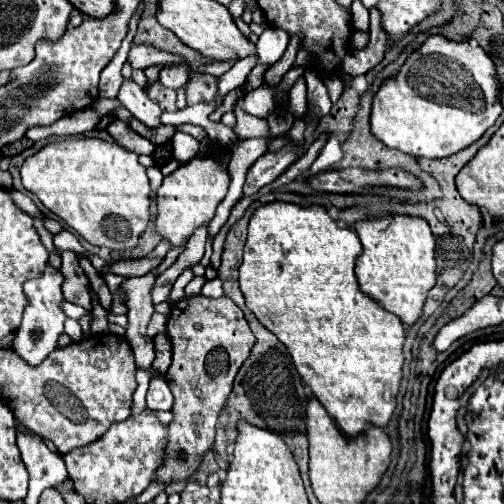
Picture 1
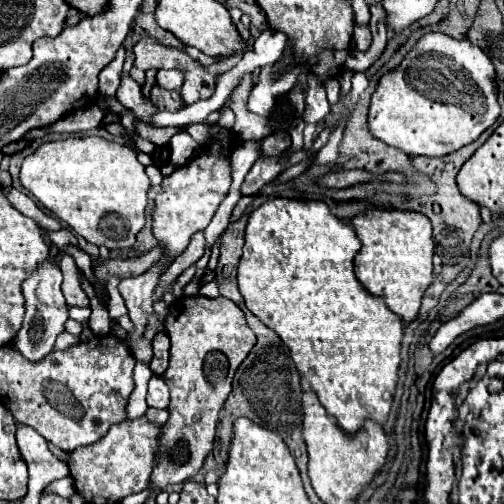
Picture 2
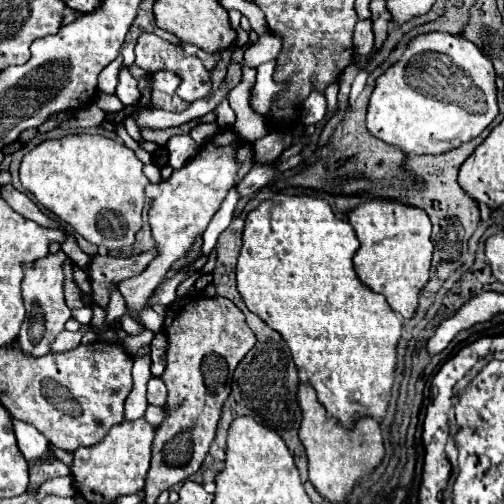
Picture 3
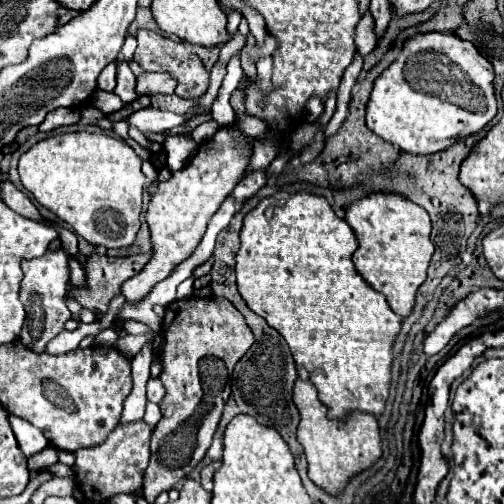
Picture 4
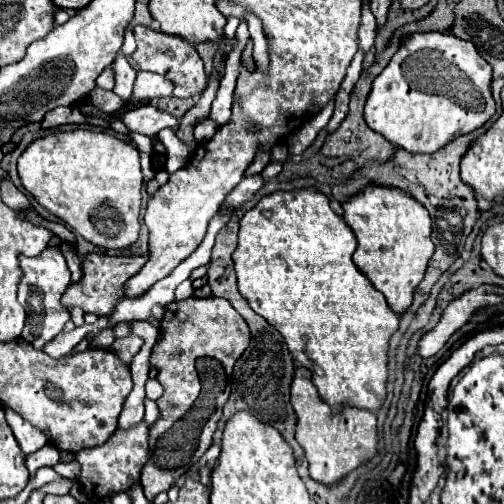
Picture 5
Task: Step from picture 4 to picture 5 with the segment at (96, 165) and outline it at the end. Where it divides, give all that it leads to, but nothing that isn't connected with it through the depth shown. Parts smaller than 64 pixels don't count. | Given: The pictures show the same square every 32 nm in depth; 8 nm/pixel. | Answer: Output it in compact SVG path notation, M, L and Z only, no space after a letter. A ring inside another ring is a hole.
M72 130L72 132L54 132L44 138L34 140L24 154L18 158L18 174L22 186L36 198L40 206L50 210L54 216L64 220L74 228L82 238L102 248L126 248L136 242L140 230L140 200L144 176L140 172L140 154L138 150L106 132L90 130Z

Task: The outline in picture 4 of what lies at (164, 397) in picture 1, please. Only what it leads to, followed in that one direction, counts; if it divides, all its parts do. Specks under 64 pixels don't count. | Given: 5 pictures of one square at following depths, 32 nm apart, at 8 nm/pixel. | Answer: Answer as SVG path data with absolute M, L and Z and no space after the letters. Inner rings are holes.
M150 378L150 380L148 380L148 400L160 404L162 398L164 398L164 394L166 394L164 384L162 384L158 378Z

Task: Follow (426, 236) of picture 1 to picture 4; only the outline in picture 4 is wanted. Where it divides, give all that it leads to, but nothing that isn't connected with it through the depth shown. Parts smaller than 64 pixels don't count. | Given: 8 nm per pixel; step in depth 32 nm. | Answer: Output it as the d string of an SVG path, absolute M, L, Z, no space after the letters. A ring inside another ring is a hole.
M368 194L364 200L354 202L346 208L346 222L352 226L356 238L358 238L358 250L354 252L354 266L356 272L380 294L386 296L386 302L390 308L400 316L410 316L414 304L416 304L416 292L426 280L426 270L430 264L430 258L434 254L434 244L430 240L430 216L424 208L418 204L402 198L400 194Z

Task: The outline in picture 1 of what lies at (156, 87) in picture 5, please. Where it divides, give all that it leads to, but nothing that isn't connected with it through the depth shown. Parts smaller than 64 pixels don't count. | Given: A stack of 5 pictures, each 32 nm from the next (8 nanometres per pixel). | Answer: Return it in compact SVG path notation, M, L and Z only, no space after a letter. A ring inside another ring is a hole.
M176 62L176 64L172 64L160 72L160 82L168 88L178 90L180 86L184 86L188 82L188 74L190 74L190 64L188 62Z

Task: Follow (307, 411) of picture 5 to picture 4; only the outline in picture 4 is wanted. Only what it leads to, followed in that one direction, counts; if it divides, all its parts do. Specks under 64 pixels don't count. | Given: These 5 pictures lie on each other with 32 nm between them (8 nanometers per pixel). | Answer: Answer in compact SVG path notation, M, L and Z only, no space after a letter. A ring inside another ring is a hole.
M296 380L294 402L300 412L298 442L304 446L308 458L308 478L316 482L326 494L340 496L356 474L368 470L382 456L378 422L374 416L364 412L352 412L346 422L328 418L328 408L318 400L316 388L310 384L310 380Z

